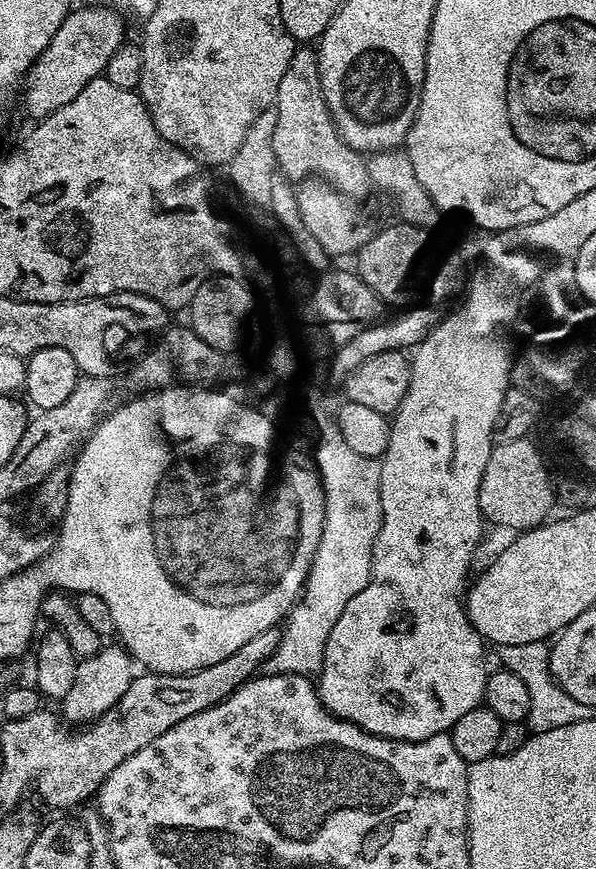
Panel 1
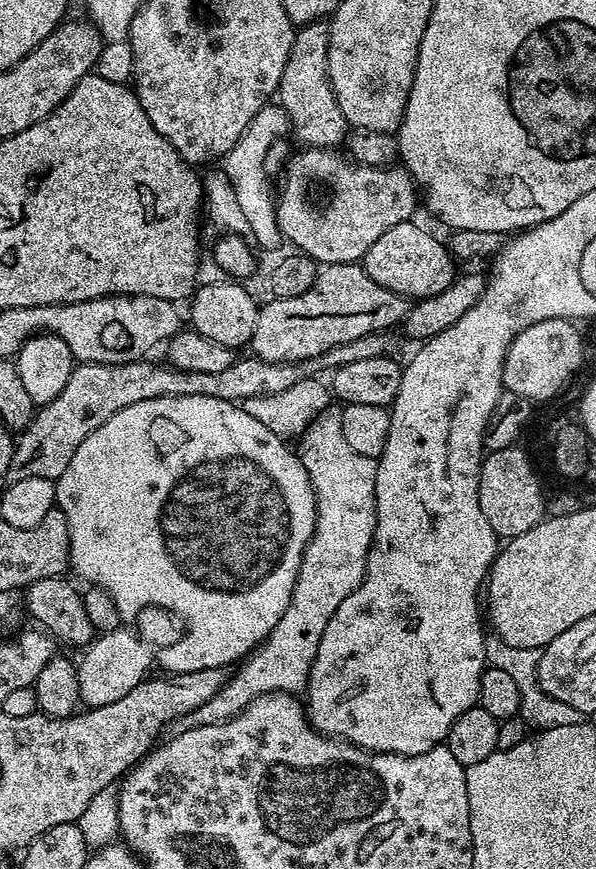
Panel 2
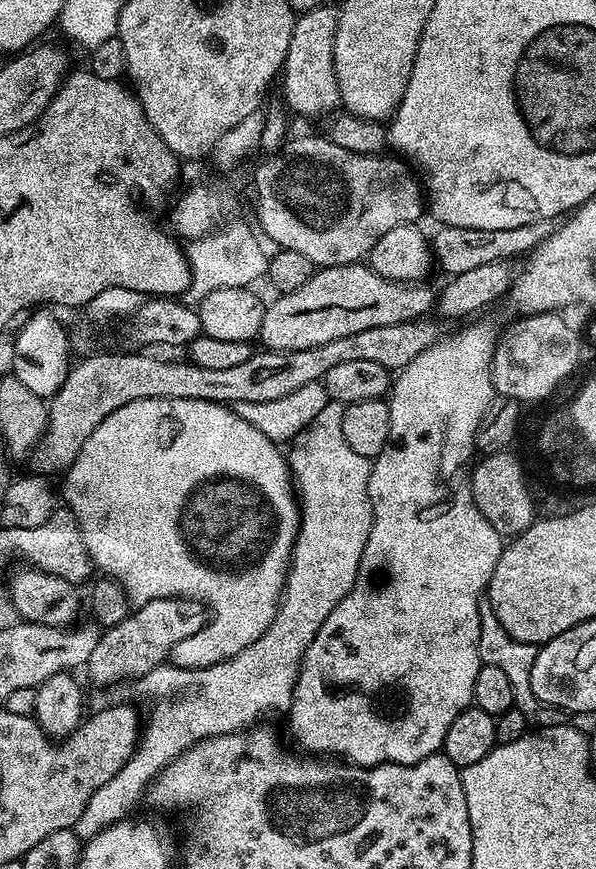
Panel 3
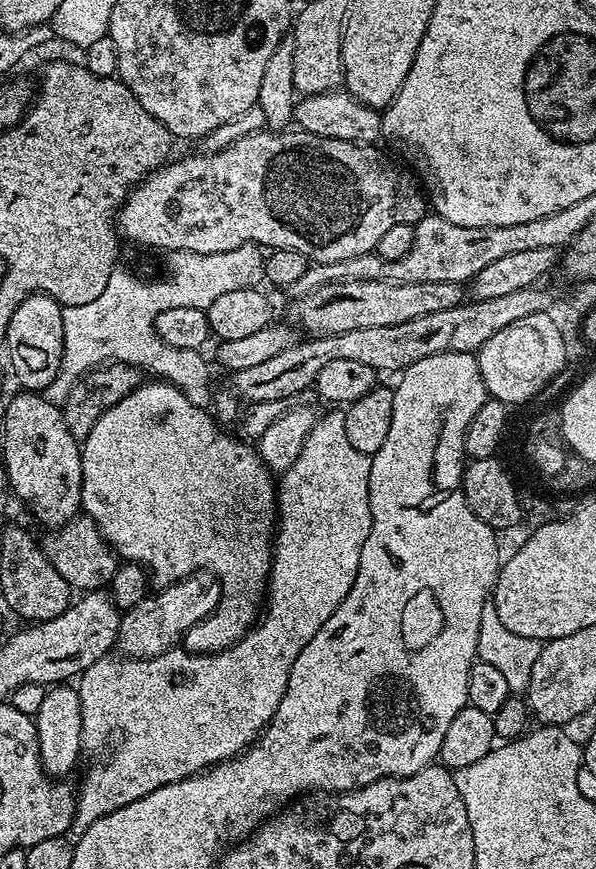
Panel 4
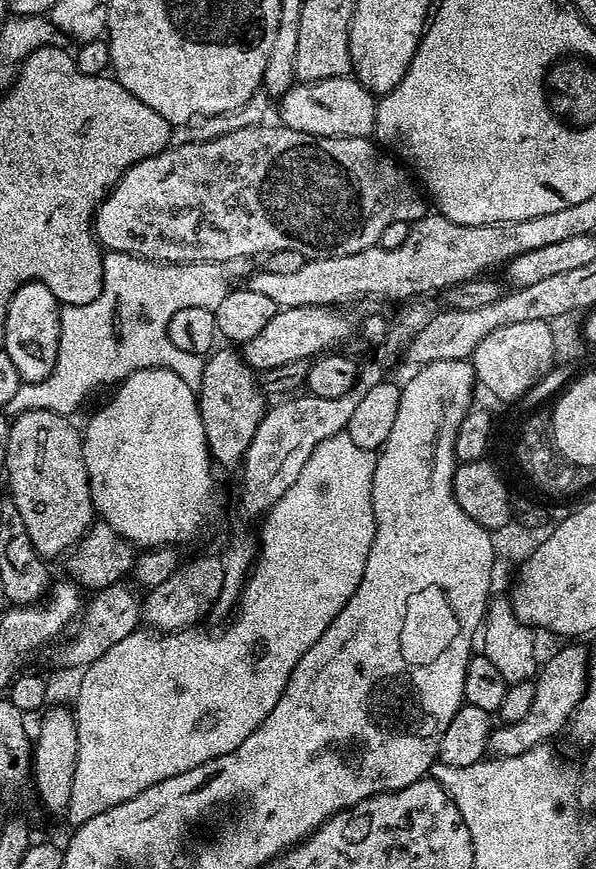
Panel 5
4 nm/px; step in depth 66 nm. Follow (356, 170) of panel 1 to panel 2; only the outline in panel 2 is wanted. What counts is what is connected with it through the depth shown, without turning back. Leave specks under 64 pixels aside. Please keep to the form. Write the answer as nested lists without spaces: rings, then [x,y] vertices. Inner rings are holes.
[[[324,22],[296,28],[290,58],[286,58],[286,70],[282,70],[282,82],[278,89],[278,102],[288,115],[291,135],[296,135],[304,148],[339,149],[350,132],[342,109],[338,107],[338,98],[334,98],[334,90],[328,81],[328,30],[329,25]]]

